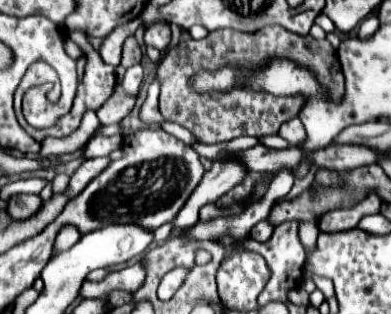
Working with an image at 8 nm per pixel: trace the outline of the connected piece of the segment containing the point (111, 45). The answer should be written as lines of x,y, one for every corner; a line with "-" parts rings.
141,19
131,20
113,30
113,34
109,34
109,38
103,40
103,44
99,46
99,54
103,58
103,62
111,64
111,66
119,66
121,62
121,46
125,42
125,38
129,34
134,34
135,31
142,25

